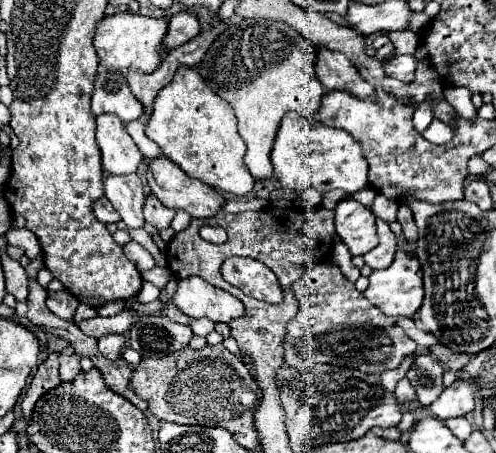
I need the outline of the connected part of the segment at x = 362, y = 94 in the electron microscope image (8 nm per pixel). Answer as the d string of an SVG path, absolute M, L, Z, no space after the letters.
M318 48L316 76L326 90L352 92L360 100L366 100L374 94L374 88L360 76L360 72L344 54L328 52L326 48Z

